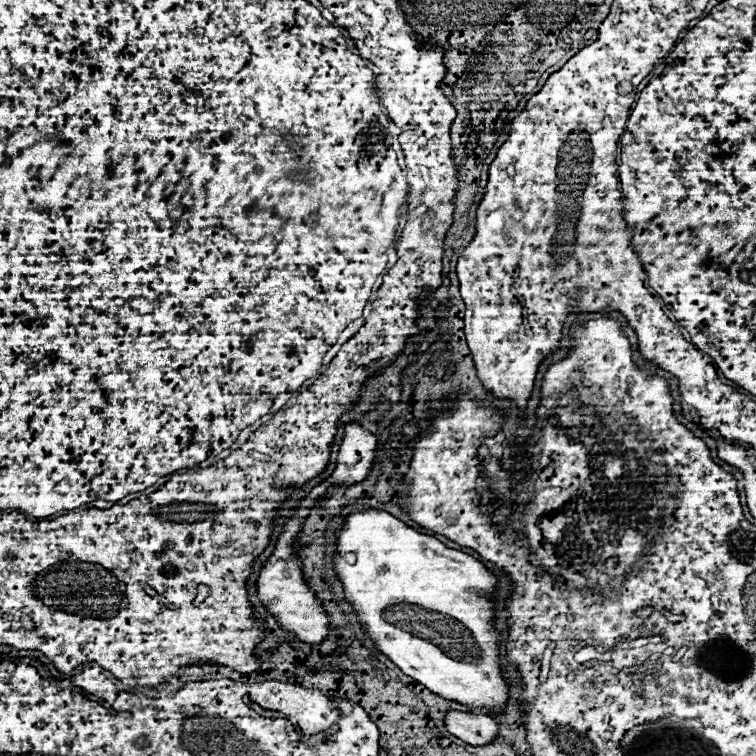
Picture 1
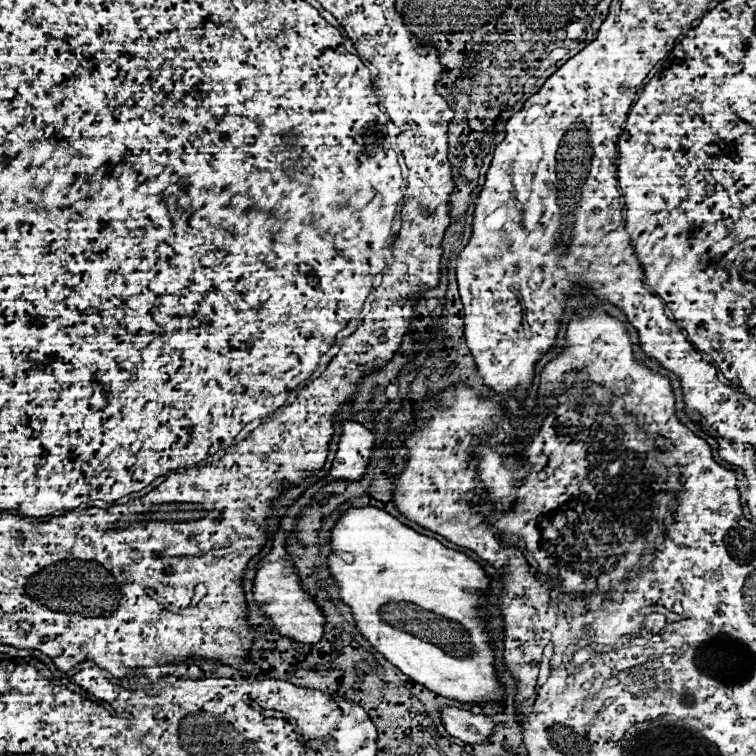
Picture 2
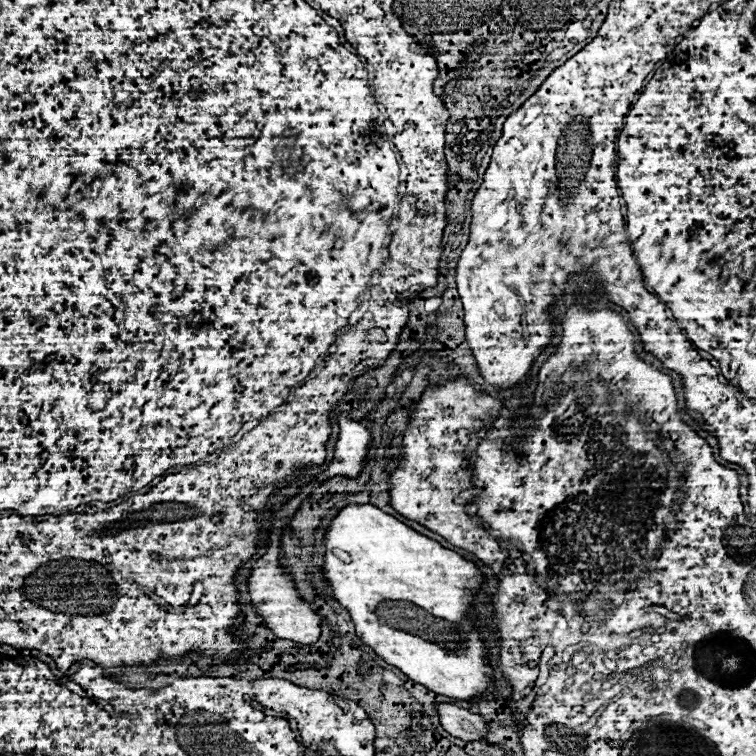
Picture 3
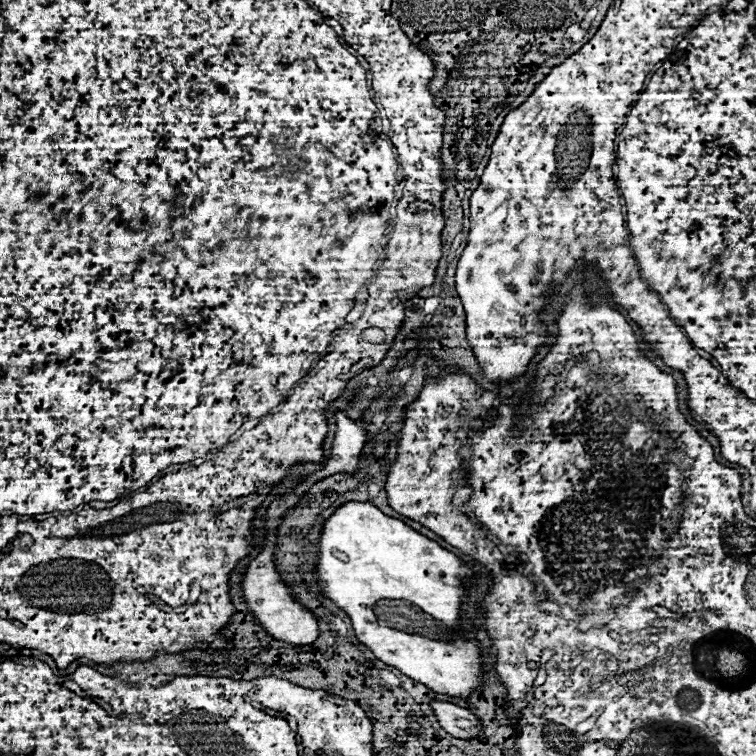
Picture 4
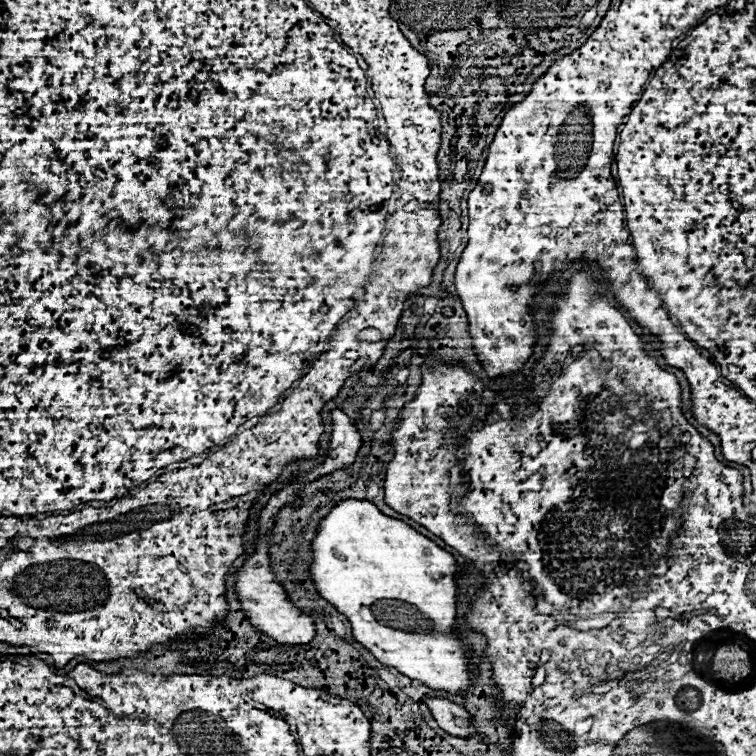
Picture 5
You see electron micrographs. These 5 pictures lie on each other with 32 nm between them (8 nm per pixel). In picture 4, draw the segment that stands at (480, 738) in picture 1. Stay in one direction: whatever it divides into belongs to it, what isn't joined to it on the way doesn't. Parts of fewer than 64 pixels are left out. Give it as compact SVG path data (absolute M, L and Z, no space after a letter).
M436 700L430 706L434 708L440 726L454 738L474 740L482 734L482 724L478 716L474 716L470 710L450 704L450 702L436 702Z

